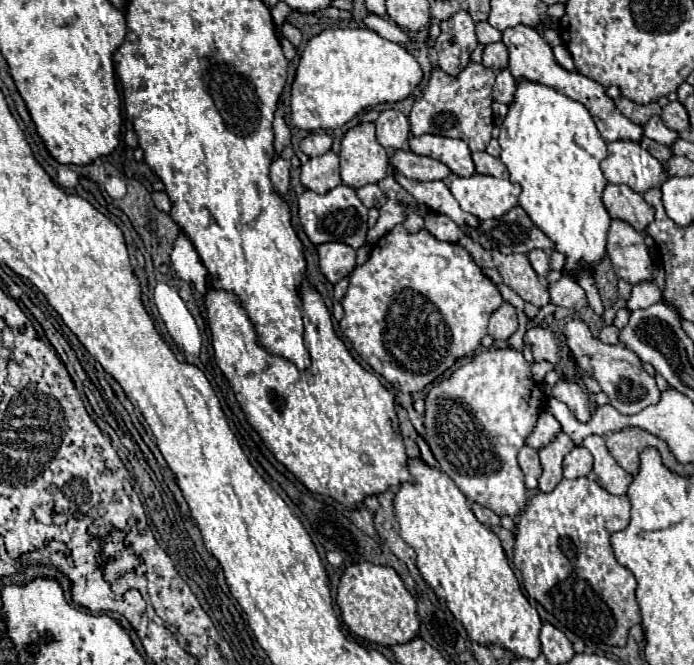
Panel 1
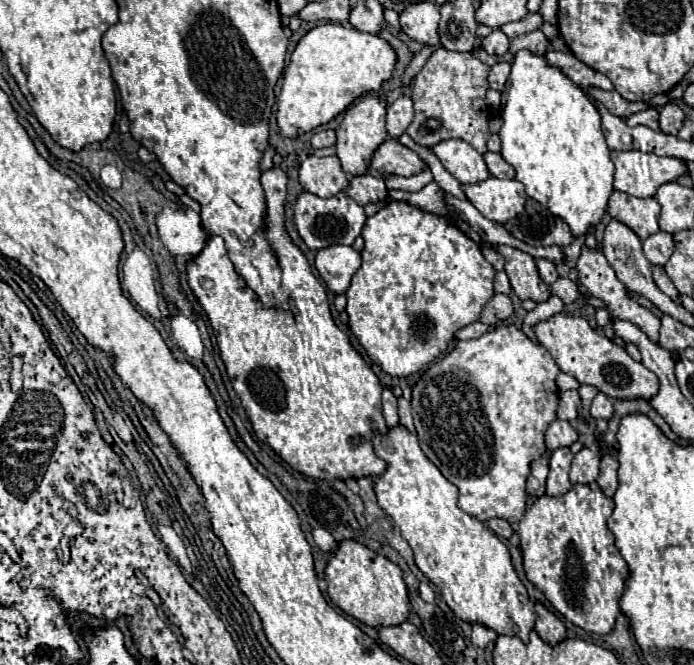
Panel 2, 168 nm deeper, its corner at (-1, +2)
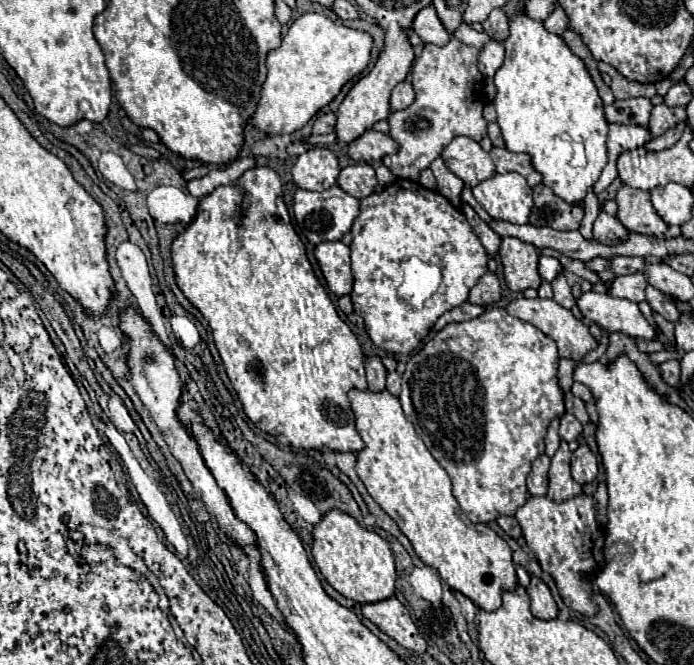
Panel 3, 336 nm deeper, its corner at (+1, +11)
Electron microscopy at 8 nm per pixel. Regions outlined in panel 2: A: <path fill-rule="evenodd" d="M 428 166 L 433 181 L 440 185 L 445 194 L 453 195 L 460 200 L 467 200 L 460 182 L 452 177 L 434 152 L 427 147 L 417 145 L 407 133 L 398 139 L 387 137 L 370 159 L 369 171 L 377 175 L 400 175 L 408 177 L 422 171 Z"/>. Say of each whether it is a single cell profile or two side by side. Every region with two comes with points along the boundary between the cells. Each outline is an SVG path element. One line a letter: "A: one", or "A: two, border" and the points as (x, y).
A: two, border (396, 140), (411, 148), (425, 165)

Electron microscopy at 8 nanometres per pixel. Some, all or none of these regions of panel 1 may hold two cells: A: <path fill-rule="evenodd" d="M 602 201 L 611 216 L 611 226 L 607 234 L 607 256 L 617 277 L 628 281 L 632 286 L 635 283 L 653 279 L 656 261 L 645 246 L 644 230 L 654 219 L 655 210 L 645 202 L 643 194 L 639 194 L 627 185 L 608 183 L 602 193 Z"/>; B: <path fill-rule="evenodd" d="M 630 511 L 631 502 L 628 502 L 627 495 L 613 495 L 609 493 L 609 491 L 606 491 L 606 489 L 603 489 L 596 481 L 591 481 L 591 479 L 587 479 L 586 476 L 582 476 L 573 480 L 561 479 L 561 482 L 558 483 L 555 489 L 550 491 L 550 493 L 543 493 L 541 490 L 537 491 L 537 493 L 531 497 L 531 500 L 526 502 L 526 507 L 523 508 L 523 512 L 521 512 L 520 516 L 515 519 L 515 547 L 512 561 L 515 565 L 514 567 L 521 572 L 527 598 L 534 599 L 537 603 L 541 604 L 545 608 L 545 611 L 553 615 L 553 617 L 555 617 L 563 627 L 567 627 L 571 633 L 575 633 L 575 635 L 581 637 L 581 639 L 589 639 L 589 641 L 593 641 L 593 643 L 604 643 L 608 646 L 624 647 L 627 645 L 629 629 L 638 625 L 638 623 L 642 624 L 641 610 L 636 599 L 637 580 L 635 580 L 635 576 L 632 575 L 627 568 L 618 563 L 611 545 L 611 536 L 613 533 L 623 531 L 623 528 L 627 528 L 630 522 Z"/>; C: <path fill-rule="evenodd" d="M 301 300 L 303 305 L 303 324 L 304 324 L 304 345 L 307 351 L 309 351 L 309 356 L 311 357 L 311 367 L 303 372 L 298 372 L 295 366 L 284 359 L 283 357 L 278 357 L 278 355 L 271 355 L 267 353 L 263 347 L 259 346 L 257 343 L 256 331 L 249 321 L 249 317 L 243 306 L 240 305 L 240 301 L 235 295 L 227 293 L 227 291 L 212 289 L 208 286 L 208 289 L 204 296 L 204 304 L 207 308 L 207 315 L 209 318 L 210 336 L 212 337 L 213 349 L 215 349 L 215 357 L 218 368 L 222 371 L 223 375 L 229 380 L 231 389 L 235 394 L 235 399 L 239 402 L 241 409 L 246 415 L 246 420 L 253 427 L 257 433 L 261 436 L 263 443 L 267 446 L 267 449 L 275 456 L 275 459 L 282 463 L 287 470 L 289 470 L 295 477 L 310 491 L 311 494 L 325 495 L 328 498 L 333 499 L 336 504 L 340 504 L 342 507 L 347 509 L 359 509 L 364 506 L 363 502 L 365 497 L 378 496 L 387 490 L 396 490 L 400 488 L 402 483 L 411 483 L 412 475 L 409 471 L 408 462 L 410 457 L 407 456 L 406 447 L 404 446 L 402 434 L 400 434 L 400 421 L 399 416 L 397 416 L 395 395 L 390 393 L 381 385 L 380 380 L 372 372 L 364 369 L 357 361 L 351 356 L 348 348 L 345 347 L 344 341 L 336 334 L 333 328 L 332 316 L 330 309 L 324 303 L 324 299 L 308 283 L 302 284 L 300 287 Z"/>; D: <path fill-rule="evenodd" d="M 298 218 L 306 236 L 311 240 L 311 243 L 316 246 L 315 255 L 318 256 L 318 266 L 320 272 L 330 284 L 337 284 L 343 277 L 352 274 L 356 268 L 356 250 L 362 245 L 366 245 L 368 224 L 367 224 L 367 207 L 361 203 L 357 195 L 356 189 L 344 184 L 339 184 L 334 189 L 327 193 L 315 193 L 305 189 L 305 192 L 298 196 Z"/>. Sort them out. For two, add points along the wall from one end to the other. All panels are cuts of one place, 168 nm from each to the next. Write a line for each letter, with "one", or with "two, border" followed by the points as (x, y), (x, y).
A: two, border (612, 220), (615, 218), (622, 219), (636, 230), (643, 232)
B: one
C: one
D: two, border (315, 245), (320, 242), (339, 240), (349, 244), (355, 250)

